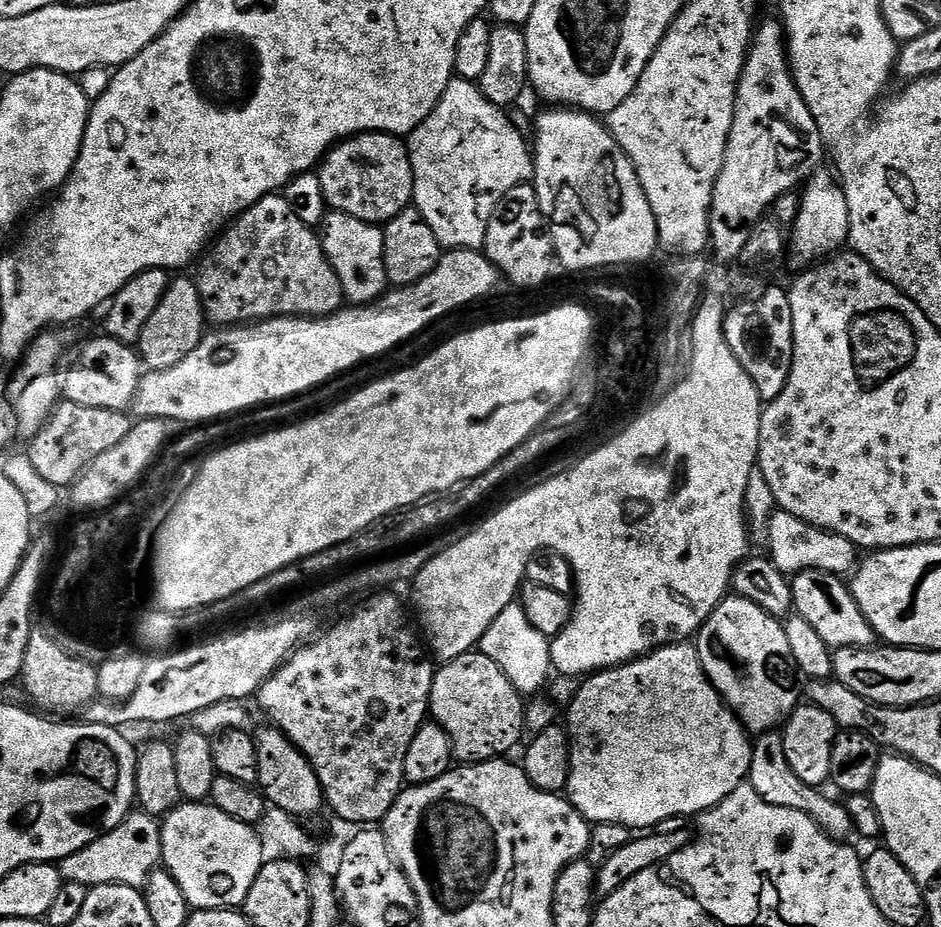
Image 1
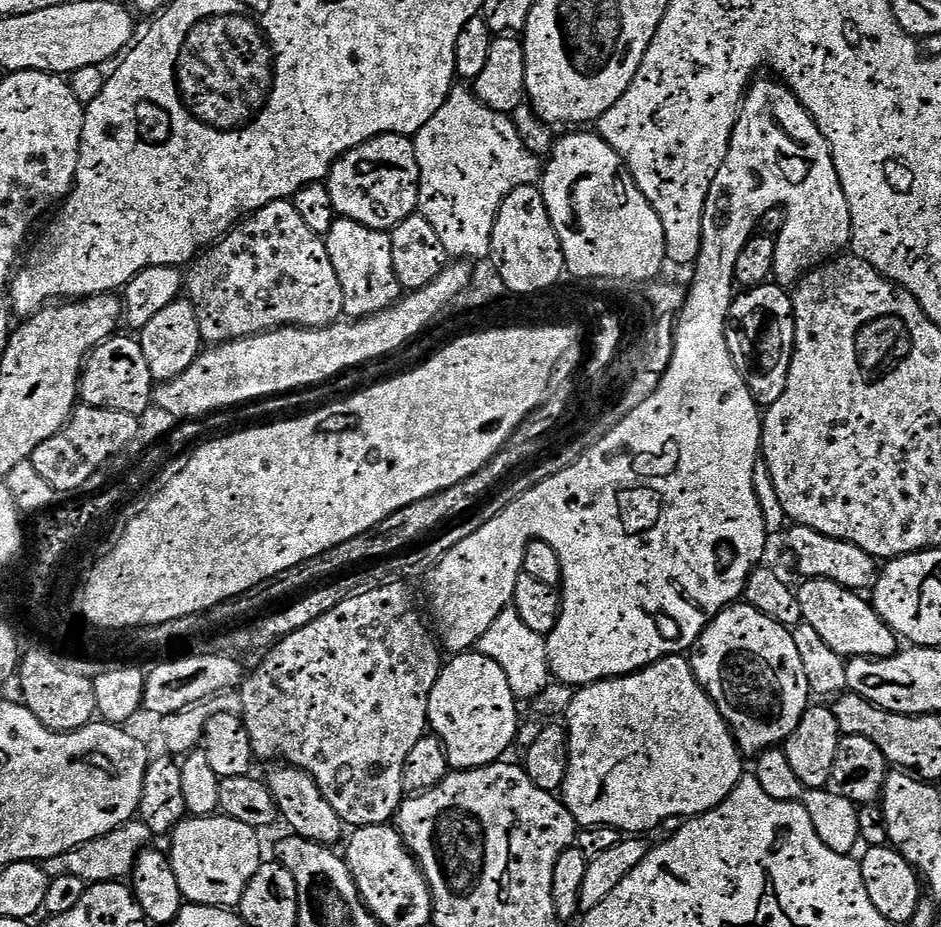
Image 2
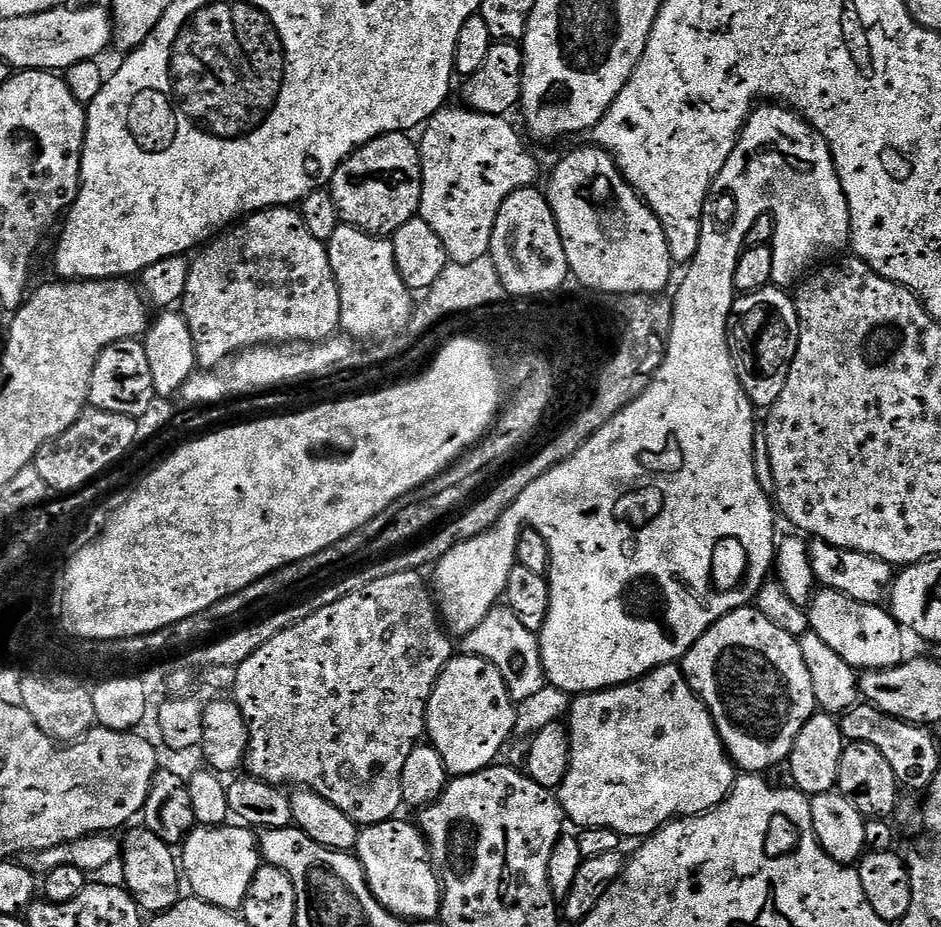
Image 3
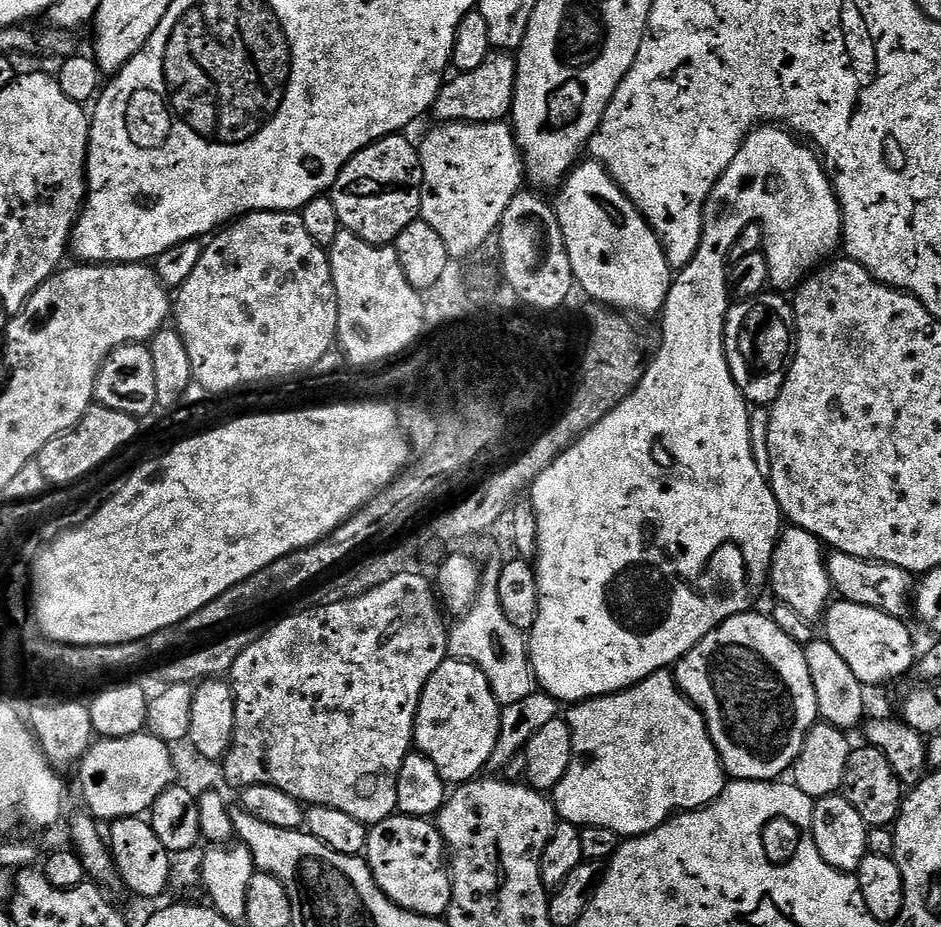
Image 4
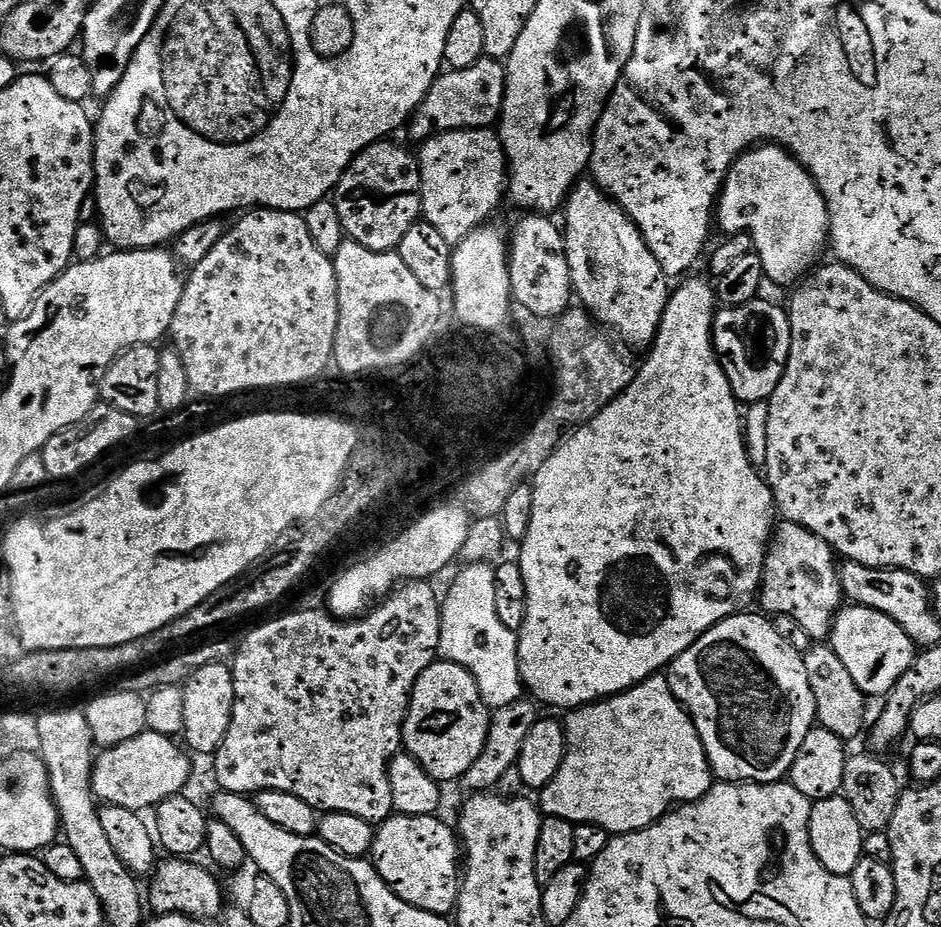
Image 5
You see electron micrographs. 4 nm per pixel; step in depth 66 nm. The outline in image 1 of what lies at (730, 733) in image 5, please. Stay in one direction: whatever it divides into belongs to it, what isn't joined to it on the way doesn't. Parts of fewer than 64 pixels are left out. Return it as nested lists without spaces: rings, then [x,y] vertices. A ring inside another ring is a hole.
[[[735,594],[729,595],[700,627],[694,646],[700,652],[708,681],[714,690],[720,692],[720,697],[727,702],[729,710],[740,719],[748,733],[761,734],[779,729],[801,703],[802,680],[794,654],[790,654],[790,642],[786,642],[784,625],[777,617],[766,614],[766,610],[754,606],[754,602],[743,600]]]

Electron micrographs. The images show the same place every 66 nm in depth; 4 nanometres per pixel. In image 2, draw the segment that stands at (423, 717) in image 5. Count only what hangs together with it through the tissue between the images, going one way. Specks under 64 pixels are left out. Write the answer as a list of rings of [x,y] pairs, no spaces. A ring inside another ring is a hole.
[[[469,650],[453,655],[452,661],[445,663],[440,669],[438,678],[434,682],[434,690],[430,690],[430,698],[428,699],[428,728],[439,738],[444,744],[444,749],[448,755],[448,766],[452,770],[463,770],[466,768],[484,768],[487,764],[497,763],[501,759],[500,756],[509,747],[510,749],[516,743],[516,734],[521,726],[522,717],[516,707],[518,701],[515,694],[510,690],[510,682],[506,682],[506,674],[502,670],[502,666],[498,666],[498,662],[494,662],[494,658],[486,658],[479,650]]]

